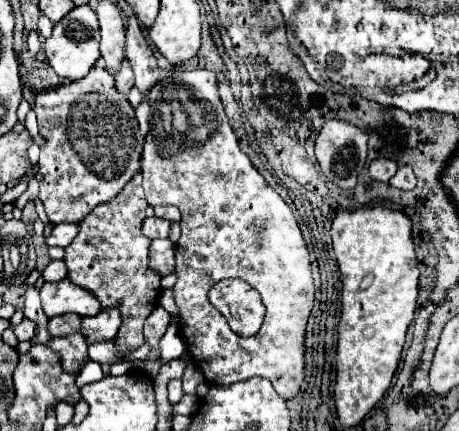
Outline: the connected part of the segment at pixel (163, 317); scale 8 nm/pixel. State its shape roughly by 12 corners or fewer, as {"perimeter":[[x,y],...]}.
{"perimeter":[[161,305],[147,317],[145,339],[151,343],[147,373],[159,371],[157,341],[169,327],[169,313]]}

